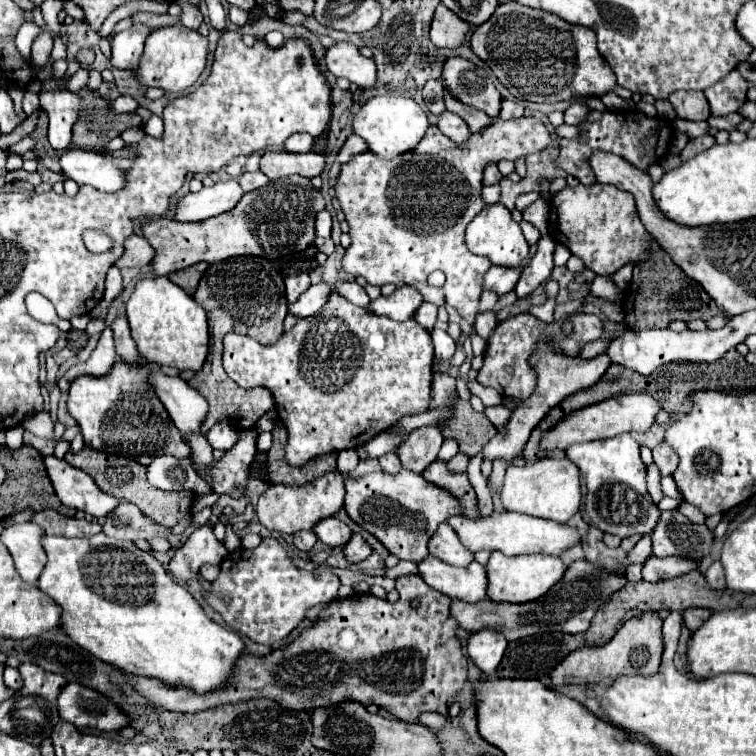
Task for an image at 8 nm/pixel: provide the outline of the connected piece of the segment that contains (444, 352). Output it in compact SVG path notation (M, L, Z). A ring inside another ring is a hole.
M433 330L433 348L435 348L435 358L437 360L451 360L455 354L455 342L445 330Z

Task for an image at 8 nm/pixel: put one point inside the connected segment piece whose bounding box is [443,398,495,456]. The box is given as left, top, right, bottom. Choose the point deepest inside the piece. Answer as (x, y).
(472, 430)

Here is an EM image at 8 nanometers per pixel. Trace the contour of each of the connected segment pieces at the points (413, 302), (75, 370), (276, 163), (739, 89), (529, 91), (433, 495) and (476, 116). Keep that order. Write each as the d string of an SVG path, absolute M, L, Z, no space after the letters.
M399 286L391 296L381 296L369 304L379 316L387 316L391 320L409 320L413 318L415 310L421 306L423 298L417 288L413 286Z
M105 326L105 330L101 332L101 338L99 338L99 344L97 344L95 352L91 354L91 358L85 364L77 364L71 370L67 370L67 374L57 382L57 386L59 386L59 390L67 392L69 384L77 376L83 376L83 374L103 376L113 368L115 360L117 360L117 354L115 354L115 346L113 346L113 332L109 326Z
M265 152L259 162L259 170L271 180L279 180L291 174L313 178L313 176L319 176L323 168L325 168L325 156L315 152L307 152L307 154Z
M737 70L719 80L715 86L707 88L705 96L711 104L711 114L727 116L731 112L737 112L747 102L747 88L747 80Z
M517 2L499 4L493 16L485 24L475 28L469 46L517 100L553 104L581 96L601 96L615 88L615 74L605 62L605 58L597 52L595 32L587 26L569 24L545 10L533 10Z
M401 470L395 476L387 472L373 472L361 478L346 477L344 485L345 510L349 518L363 530L371 532L389 550L389 554L401 560L421 562L429 554L427 542L435 534L437 524L447 520L451 514L461 514L461 504L451 496L451 492L409 470Z
M445 92L445 104L447 104L447 110L455 112L457 116L461 116L473 132L481 132L487 124L491 124L491 122L493 122L493 118L489 118L485 112L481 112L481 110L475 110L475 108L469 108L469 106L461 104L461 102L459 102L459 100L455 100L449 92Z

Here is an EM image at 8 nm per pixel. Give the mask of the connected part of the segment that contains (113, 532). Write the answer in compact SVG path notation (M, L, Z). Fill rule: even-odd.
M125 500L119 504L117 510L111 512L111 518L105 520L103 532L111 538L129 540L129 542L135 542L139 538L151 540L151 538L169 538L171 536L169 528L155 524L135 504L125 502Z

